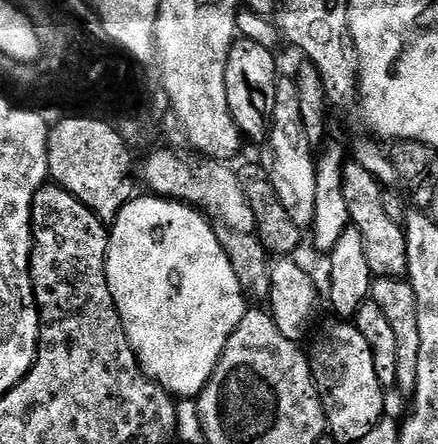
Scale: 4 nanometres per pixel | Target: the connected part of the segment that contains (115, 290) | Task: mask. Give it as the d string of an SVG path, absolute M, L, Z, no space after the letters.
M144 193L141 199L140 197L141 195L133 197L121 209L116 219L110 223L108 260L106 261L106 277L110 285L110 293L116 302L116 308L120 314L120 320L124 323L124 329L128 333L128 340L132 343L141 364L146 368L147 374L173 397L196 397L210 381L210 377L234 333L234 329L238 329L238 325L242 321L246 310L243 287L245 284L242 282L241 272L233 265L227 252L224 251L217 228L212 228L207 223L209 220L197 208L189 207L186 203L178 203L175 199L161 199L151 193Z

